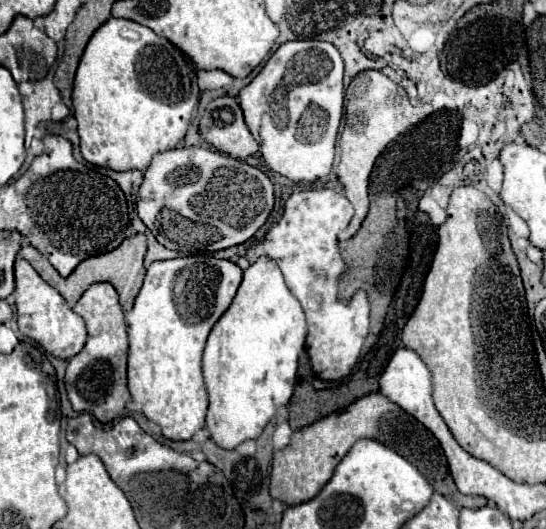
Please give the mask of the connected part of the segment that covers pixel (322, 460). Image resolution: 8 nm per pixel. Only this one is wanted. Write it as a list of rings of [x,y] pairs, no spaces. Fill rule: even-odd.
[[[380,392],[366,394],[358,400],[354,400],[352,404],[348,404],[342,412],[332,412],[332,414],[316,420],[314,424],[294,432],[292,442],[286,448],[274,452],[272,472],[270,472],[270,496],[278,498],[280,502],[284,502],[288,506],[314,498],[322,490],[322,486],[332,478],[332,472],[334,472],[334,466],[338,464],[338,460],[360,438],[378,438],[380,442],[394,448],[398,454],[412,460],[418,466],[418,470],[424,474],[424,478],[434,486],[434,490],[446,494],[448,498],[452,498],[452,502],[456,502],[460,506],[470,506],[470,508],[486,506],[486,502],[488,502],[486,498],[470,496],[466,502],[466,498],[460,496],[450,486],[450,474],[446,474],[448,472],[446,456],[440,450],[440,444],[436,442],[436,438],[414,416],[404,412],[398,404],[390,402]]]

